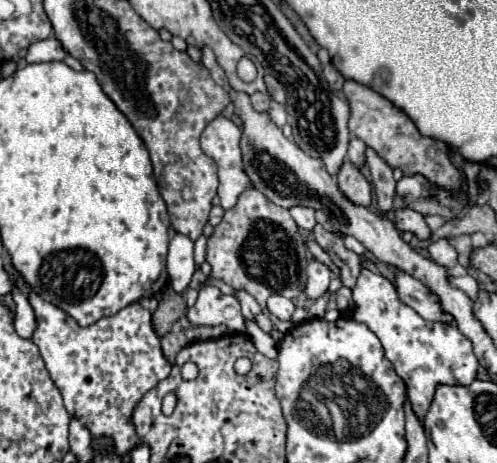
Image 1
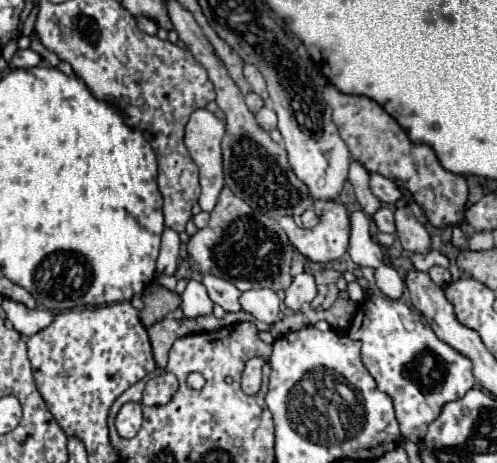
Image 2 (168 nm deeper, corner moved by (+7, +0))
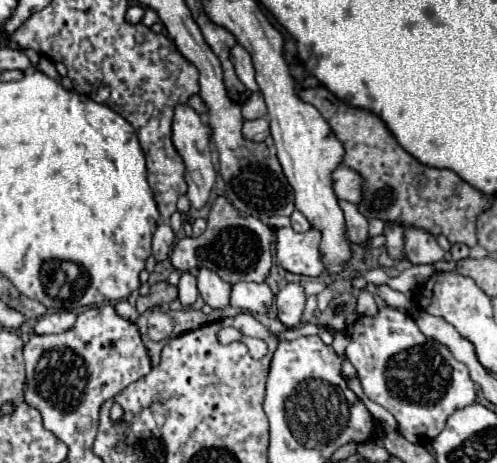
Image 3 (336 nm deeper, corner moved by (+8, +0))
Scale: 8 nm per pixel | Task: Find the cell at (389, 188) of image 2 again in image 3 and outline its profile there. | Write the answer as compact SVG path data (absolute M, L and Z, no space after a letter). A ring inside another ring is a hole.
M340 165L332 177L334 177L334 191L336 191L338 199L346 199L350 203L360 203L362 187L364 187L364 179L360 177L360 173Z

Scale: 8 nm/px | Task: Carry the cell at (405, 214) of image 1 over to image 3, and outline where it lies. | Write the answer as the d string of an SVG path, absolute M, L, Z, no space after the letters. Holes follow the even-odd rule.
M404 225L404 253L414 265L432 265L436 261L448 261L450 253L440 249L436 237L424 229Z

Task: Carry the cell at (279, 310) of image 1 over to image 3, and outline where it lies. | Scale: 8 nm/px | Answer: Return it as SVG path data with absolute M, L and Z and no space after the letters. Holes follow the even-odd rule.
M236 283L232 287L230 305L238 309L246 309L250 313L268 313L274 303L274 293L266 283Z

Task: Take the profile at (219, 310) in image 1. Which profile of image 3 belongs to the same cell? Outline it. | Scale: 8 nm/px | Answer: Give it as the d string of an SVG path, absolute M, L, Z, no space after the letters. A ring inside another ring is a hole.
M182 273L180 277L180 283L178 283L178 299L184 307L190 307L196 303L198 299L198 285L196 285L196 277L192 273Z

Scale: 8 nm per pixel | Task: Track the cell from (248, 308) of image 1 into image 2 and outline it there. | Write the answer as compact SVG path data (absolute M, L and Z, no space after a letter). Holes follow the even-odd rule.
M203 275L201 283L205 285L205 289L207 289L207 293L209 293L209 299L211 299L215 305L221 305L221 307L223 307L225 311L229 311L229 313L241 311L241 305L239 305L239 295L241 295L241 291L239 291L233 283L225 281L225 279L219 279L219 277L215 277L215 275Z

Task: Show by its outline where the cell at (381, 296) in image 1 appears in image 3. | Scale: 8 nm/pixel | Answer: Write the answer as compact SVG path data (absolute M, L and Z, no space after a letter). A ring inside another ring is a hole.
M382 307L376 315L360 315L352 327L348 327L350 345L346 347L346 357L356 367L358 377L364 387L364 395L384 409L388 409L398 421L398 431L410 443L428 445L442 429L446 419L456 411L476 401L476 385L468 375L468 367L452 357L448 347L422 335L416 321L402 309Z

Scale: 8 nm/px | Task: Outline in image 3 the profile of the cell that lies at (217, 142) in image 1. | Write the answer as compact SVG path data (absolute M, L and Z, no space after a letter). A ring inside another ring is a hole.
M176 105L174 109L174 123L172 123L172 141L174 147L178 149L178 153L182 155L184 163L186 163L186 183L188 183L188 199L192 203L194 209L202 209L212 193L212 185L218 177L216 165L212 161L212 149L210 149L210 141L212 141L212 129L208 129L208 125L200 119L200 115L188 107L188 105Z

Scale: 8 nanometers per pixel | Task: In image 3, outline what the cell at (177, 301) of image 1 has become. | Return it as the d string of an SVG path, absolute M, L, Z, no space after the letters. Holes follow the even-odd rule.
M158 283L150 289L150 295L138 299L138 313L144 313L146 309L158 307L160 303L170 303L178 297L178 289L172 287L170 283Z

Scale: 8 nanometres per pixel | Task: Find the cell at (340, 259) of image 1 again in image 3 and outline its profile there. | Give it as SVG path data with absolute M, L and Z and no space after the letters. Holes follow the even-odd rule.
M362 289L356 299L356 313L358 315L374 315L376 311L378 311L378 307L374 303L374 297L366 289Z

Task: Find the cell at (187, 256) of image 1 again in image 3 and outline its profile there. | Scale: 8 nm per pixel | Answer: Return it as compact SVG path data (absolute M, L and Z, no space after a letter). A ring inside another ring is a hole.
M160 223L156 233L154 233L154 241L152 241L152 255L154 255L154 259L158 263L166 261L172 245L174 245L174 231L170 229L168 223Z

